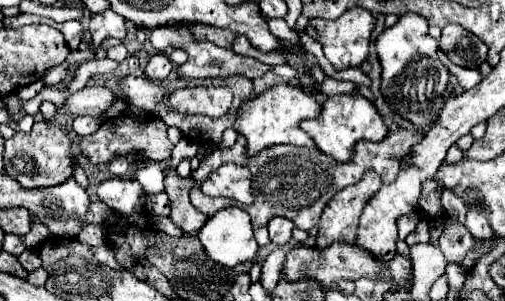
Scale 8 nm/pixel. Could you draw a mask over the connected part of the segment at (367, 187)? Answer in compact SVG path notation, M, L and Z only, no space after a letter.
M369 170L354 186L336 192L318 222L316 248L324 250L332 242L354 242L360 214L380 188L380 176Z

